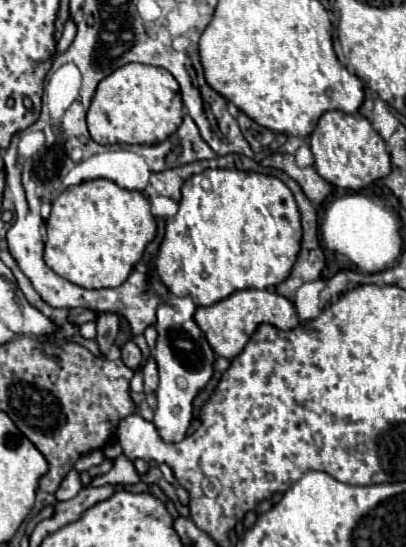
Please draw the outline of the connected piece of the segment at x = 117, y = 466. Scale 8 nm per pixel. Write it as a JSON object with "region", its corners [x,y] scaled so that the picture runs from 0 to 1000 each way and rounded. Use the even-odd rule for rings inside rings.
{"region":[[[291,834],[281,841],[281,856],[251,870],[232,870],[222,888],[256,888],[256,885],[335,885],[345,878],[330,848],[310,834]]]}

